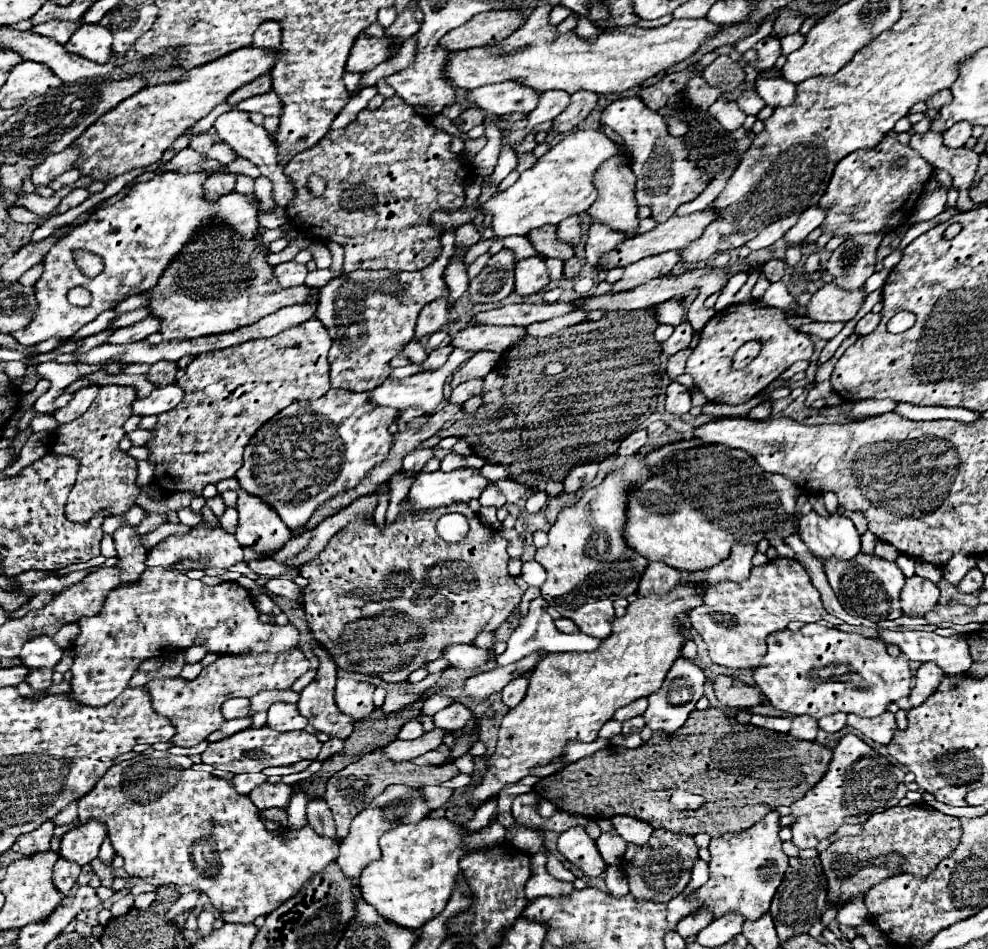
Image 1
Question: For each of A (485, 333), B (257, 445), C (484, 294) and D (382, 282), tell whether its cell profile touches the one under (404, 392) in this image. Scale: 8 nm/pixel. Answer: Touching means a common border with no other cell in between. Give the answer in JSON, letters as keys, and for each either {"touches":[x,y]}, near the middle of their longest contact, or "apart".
{"A":{"touches":[464,349]},"B":{"touches":[382,405]},"C":"apart","D":{"touches":[378,386]}}

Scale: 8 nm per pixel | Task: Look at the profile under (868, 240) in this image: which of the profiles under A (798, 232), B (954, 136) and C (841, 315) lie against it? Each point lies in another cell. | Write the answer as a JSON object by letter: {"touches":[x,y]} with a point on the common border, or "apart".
{"A":"apart","B":"apart","C":{"touches":[846,290]}}

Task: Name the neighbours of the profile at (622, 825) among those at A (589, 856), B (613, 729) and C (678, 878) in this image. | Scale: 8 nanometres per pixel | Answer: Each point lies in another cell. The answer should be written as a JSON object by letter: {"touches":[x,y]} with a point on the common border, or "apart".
{"A":"apart","B":"apart","C":{"touches":[644,843]}}

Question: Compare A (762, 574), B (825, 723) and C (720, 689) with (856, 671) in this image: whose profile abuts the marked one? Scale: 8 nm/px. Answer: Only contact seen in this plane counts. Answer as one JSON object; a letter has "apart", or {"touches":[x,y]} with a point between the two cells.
{"A":{"touches":[766,646]},"B":{"touches":[832,713]},"C":{"touches":[761,691]}}

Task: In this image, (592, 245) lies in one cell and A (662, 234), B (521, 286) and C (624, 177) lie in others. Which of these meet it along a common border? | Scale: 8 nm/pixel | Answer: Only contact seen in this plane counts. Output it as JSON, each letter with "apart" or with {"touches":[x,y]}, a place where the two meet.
{"A":{"touches":[609,251]},"B":"apart","C":{"touches":[609,226]}}

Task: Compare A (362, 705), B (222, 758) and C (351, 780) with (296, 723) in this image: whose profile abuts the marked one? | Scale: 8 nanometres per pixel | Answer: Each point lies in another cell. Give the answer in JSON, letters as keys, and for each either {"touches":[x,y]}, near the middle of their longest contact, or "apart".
{"A":"apart","B":{"touches":[283,732]},"C":"apart"}

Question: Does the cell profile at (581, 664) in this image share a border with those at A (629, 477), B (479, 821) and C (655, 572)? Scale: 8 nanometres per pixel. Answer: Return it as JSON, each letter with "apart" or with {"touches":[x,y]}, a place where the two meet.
{"A":{"touches":[611,629]},"B":{"touches":[486,800]},"C":{"touches":[660,594]}}

